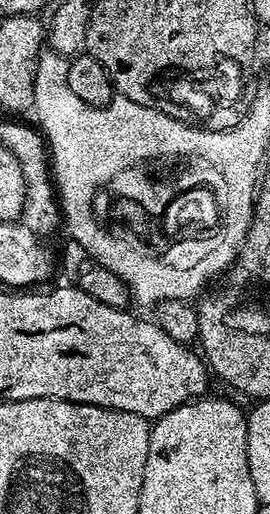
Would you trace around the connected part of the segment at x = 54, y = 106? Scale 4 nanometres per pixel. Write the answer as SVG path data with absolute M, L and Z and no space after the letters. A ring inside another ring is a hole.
M51 48L41 49L34 76L32 110L50 151L50 169L58 191L62 222L72 233L69 234L71 241L86 248L98 264L121 278L127 284L131 297L135 301L137 298L144 306L152 308L165 299L195 299L205 289L207 278L219 279L227 270L234 244L240 242L242 227L248 226L248 204L251 202L248 199L248 178L242 178L240 170L224 174L224 186L232 186L232 194L222 192L216 201L224 205L220 214L228 214L228 230L220 232L220 242L210 236L196 236L196 246L188 246L188 250L192 250L192 258L196 258L196 250L200 250L200 254L208 254L200 266L196 266L196 262L188 266L188 262L180 258L180 262L176 262L176 270L168 270L168 266L160 266L160 262L144 258L140 250L132 250L128 242L104 238L104 234L92 226L92 218L88 218L88 194L92 194L92 186L108 184L108 174L112 174L112 170L120 170L124 162L132 162L132 158L148 158L148 154L160 154L160 130L152 130L152 122L160 122L160 112L148 110L142 104L134 104L134 100L119 96L103 106L88 106L78 100L78 96L70 92L70 84L66 84L68 63L65 55ZM136 114L144 114L144 122L136 122Z

